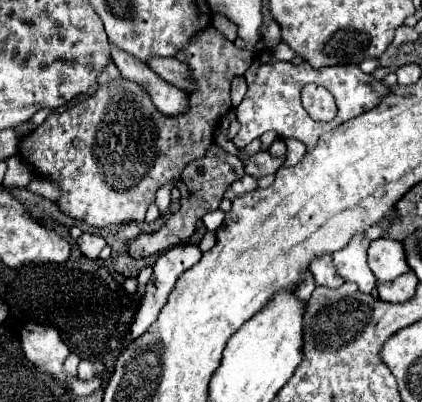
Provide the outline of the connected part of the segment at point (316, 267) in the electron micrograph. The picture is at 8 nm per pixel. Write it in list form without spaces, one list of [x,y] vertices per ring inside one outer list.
[[[322,254],[316,256],[310,262],[310,272],[314,274],[316,286],[326,286],[326,288],[338,288],[344,284],[344,280],[338,276],[338,272],[334,270],[332,264],[332,254]]]

